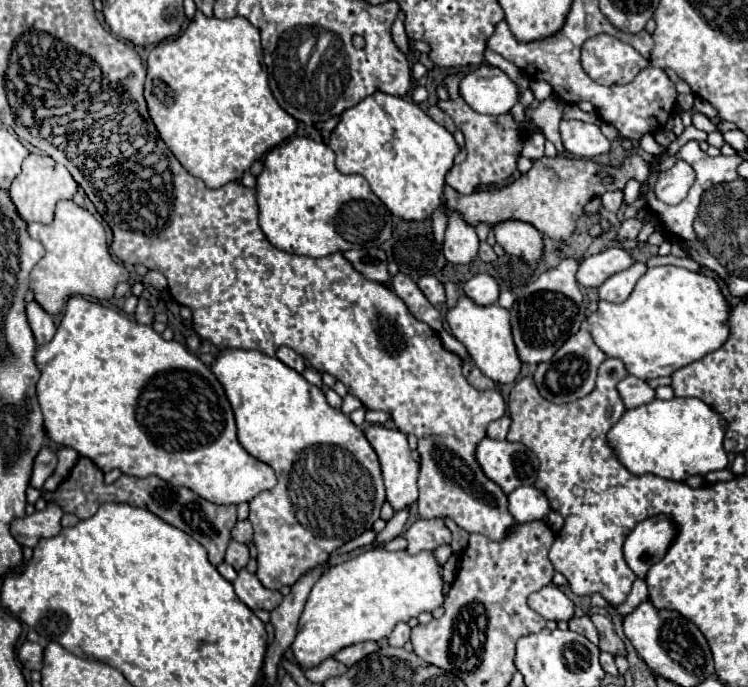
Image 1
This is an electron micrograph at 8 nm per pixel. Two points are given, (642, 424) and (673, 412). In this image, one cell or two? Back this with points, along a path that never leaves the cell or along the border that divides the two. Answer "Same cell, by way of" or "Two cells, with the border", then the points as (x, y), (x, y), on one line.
Same cell, by way of (658, 422)

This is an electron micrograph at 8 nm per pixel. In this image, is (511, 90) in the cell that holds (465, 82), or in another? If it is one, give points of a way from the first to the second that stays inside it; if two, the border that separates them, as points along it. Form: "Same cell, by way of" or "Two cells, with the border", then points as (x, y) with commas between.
Same cell, by way of (496, 94)

